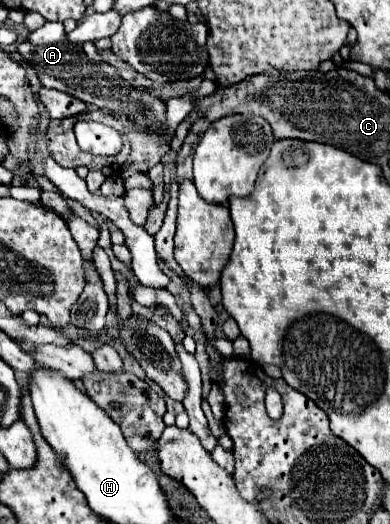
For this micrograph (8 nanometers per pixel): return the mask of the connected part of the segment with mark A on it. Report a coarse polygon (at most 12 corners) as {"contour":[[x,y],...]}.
{"contour":[[62,23],[32,31],[18,53],[44,87],[138,125],[166,105],[66,39]]}

